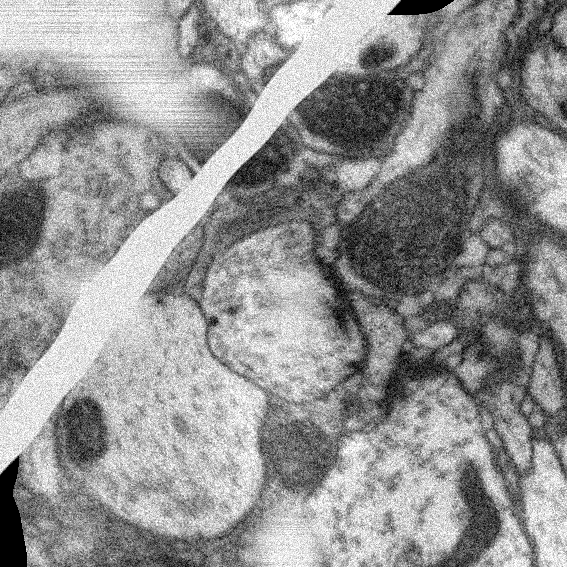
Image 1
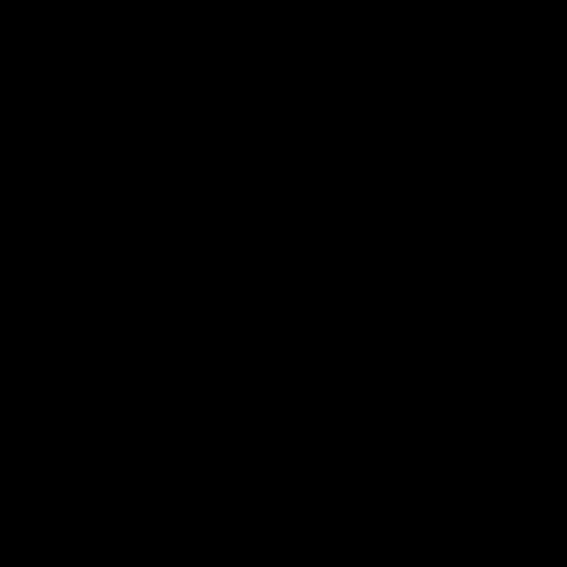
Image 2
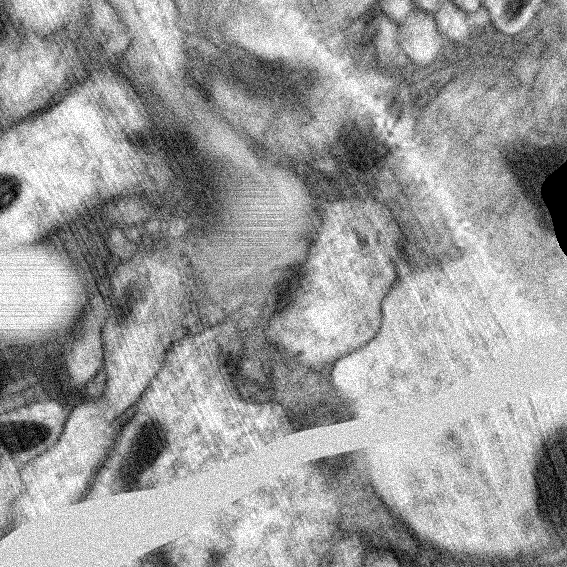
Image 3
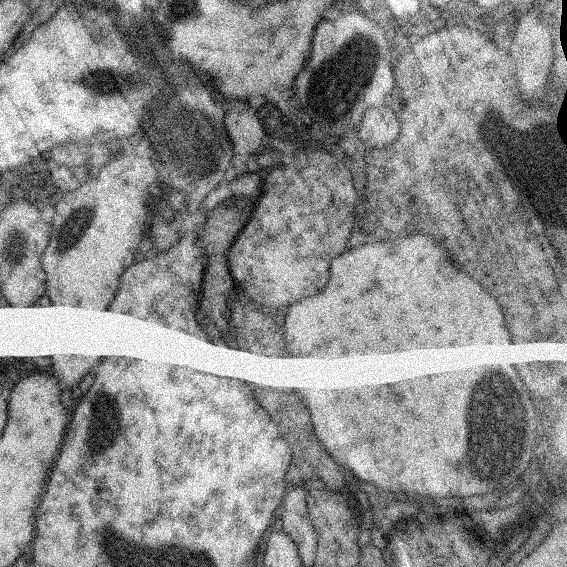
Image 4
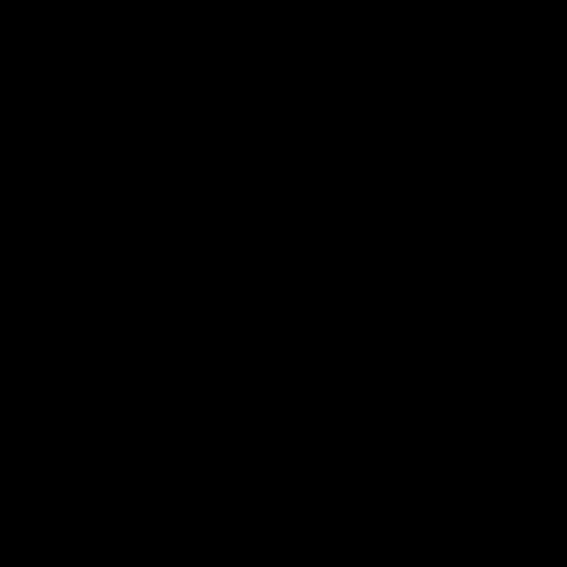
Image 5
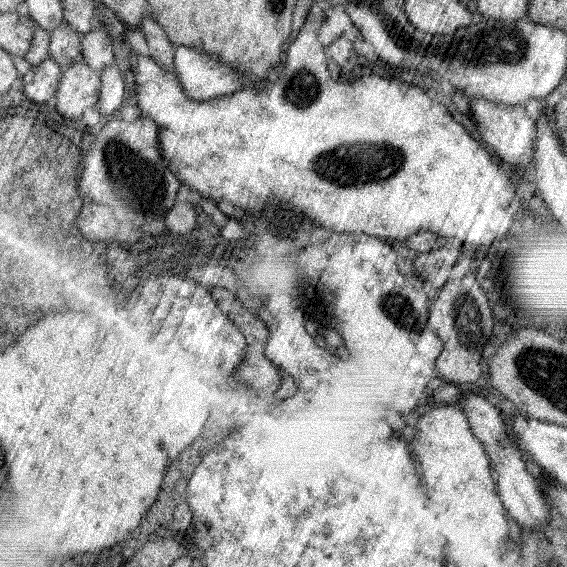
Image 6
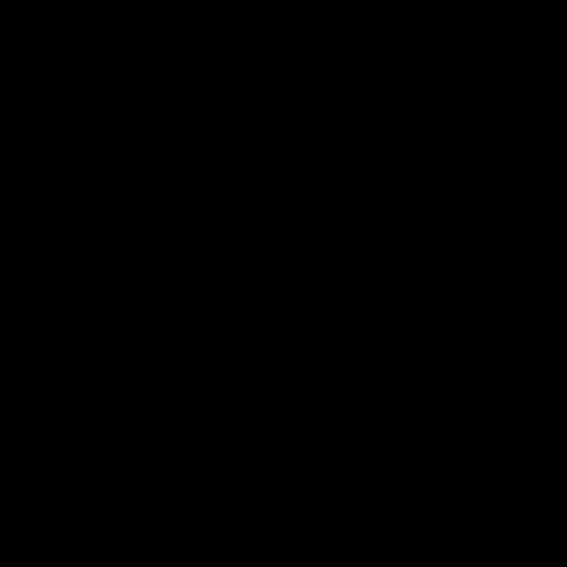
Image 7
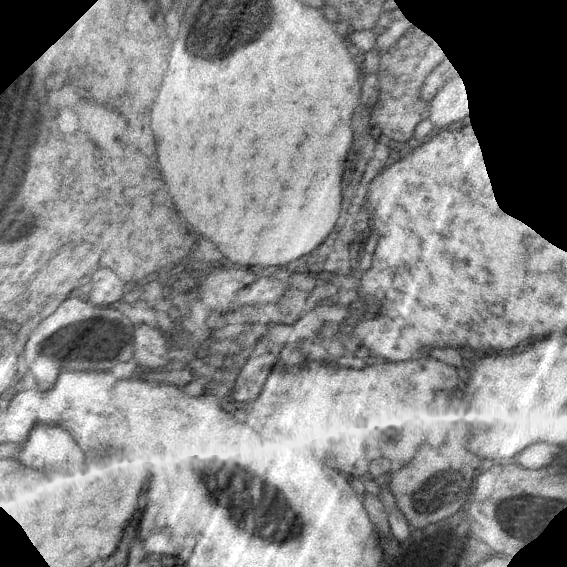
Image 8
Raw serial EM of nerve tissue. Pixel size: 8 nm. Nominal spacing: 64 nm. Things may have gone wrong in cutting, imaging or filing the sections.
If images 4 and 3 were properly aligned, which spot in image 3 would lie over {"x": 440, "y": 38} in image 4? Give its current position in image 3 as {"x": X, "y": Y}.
{"x": 466, "y": 75}

